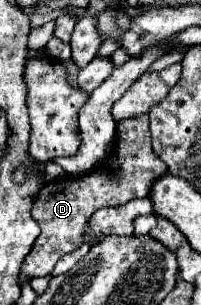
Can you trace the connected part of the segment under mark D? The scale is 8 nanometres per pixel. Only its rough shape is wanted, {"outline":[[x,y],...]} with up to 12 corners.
{"outline":[[148,116],[118,122],[118,174],[50,182],[32,208],[42,234],[18,284],[82,246],[102,206],[146,198],[166,164]]}

